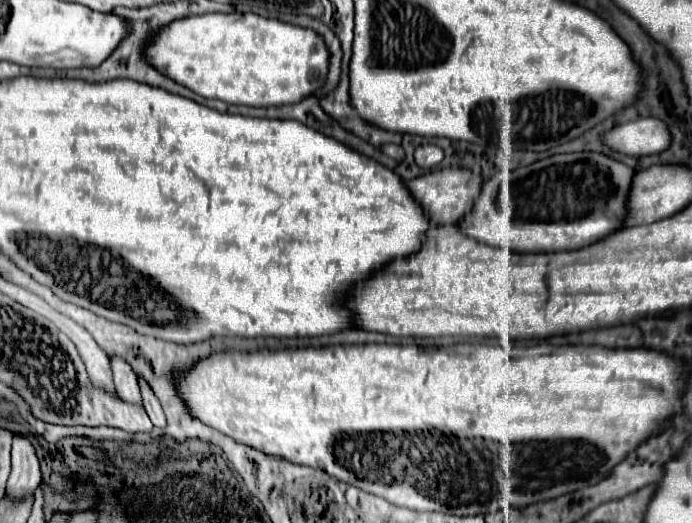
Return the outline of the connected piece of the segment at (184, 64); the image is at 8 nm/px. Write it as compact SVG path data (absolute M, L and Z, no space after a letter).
M214 12L186 16L160 28L146 42L146 58L152 62L152 66L156 66L156 70L160 70L160 74L168 74L168 78L188 86L192 92L204 98L218 98L228 104L244 106L282 106L300 102L300 98L310 96L326 82L330 54L324 40L308 28L284 24L258 14Z

